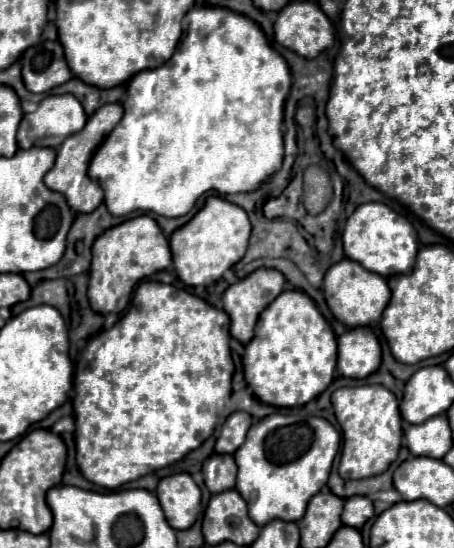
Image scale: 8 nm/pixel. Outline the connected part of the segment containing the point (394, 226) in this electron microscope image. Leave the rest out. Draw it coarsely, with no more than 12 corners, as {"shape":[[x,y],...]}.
{"shape":[[382,202],[346,220],[346,258],[384,278],[408,274],[412,224]]}

